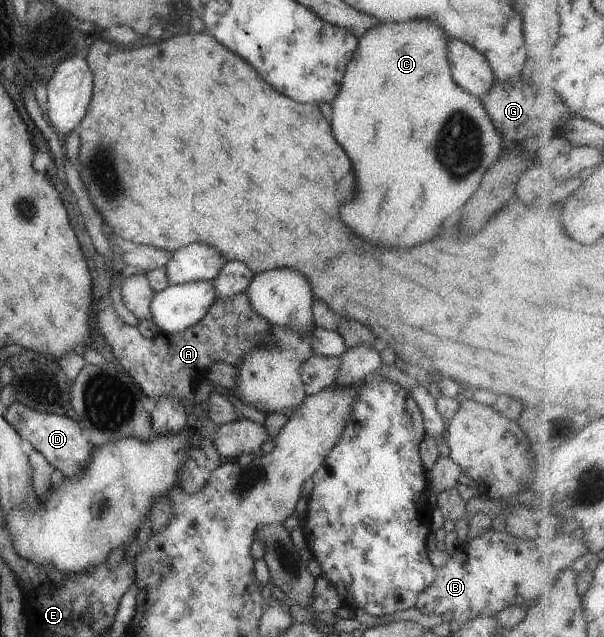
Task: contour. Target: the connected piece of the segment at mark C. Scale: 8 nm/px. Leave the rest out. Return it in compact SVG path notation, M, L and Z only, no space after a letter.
M415 19L406 22L380 22L375 24L358 39L357 47L344 69L339 91L330 101L331 109L333 109L333 113L331 113L331 133L333 133L335 141L343 147L345 155L351 159L355 181L357 181L357 193L359 193L349 203L339 207L339 215L341 215L343 223L349 225L349 229L367 243L371 243L371 239L373 239L373 243L379 245L379 247L381 245L411 247L411 245L419 245L419 243L429 241L431 237L435 237L441 223L443 223L443 219L449 217L457 207L461 207L475 193L484 171L506 149L500 133L492 124L480 99L468 94L453 81L446 58L446 41L446 33L427 20Z

